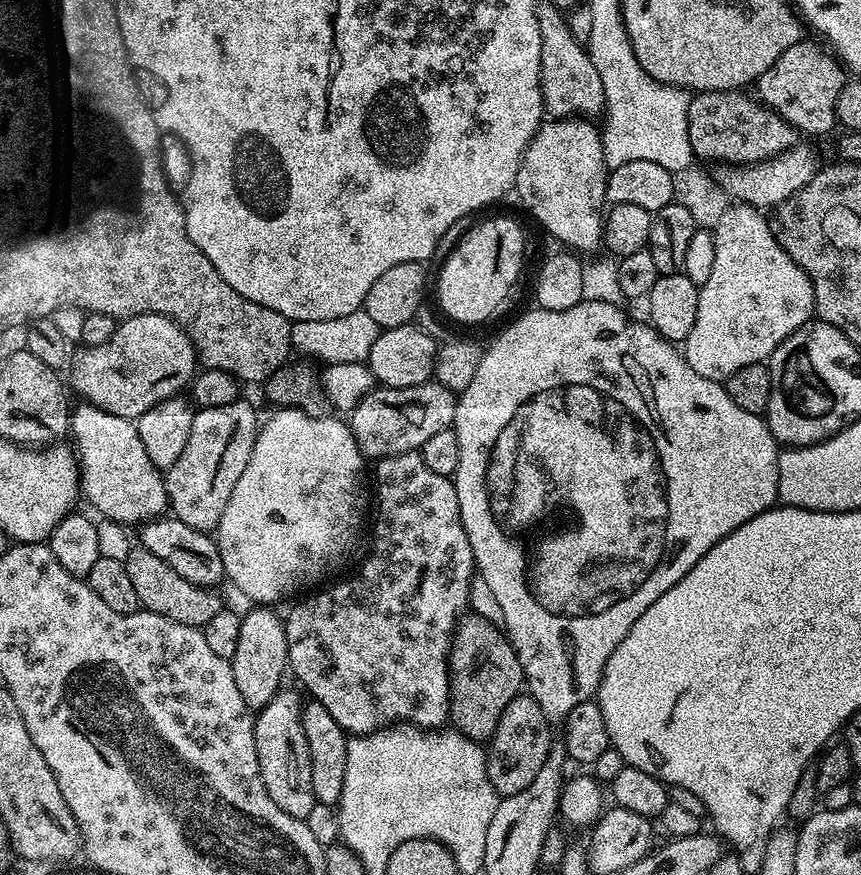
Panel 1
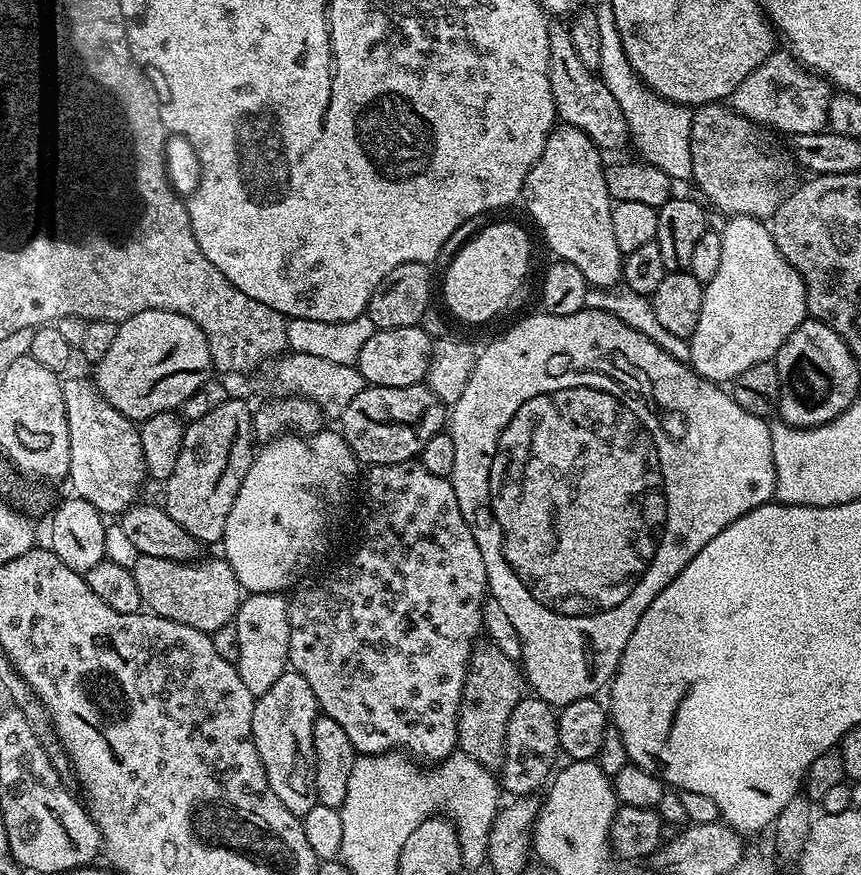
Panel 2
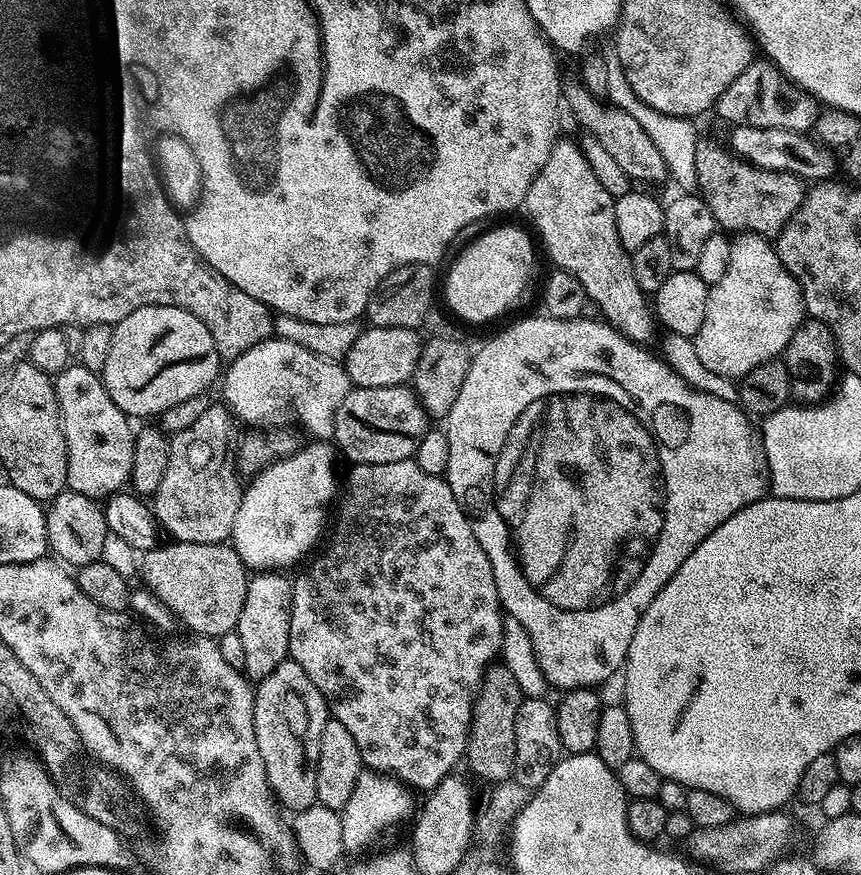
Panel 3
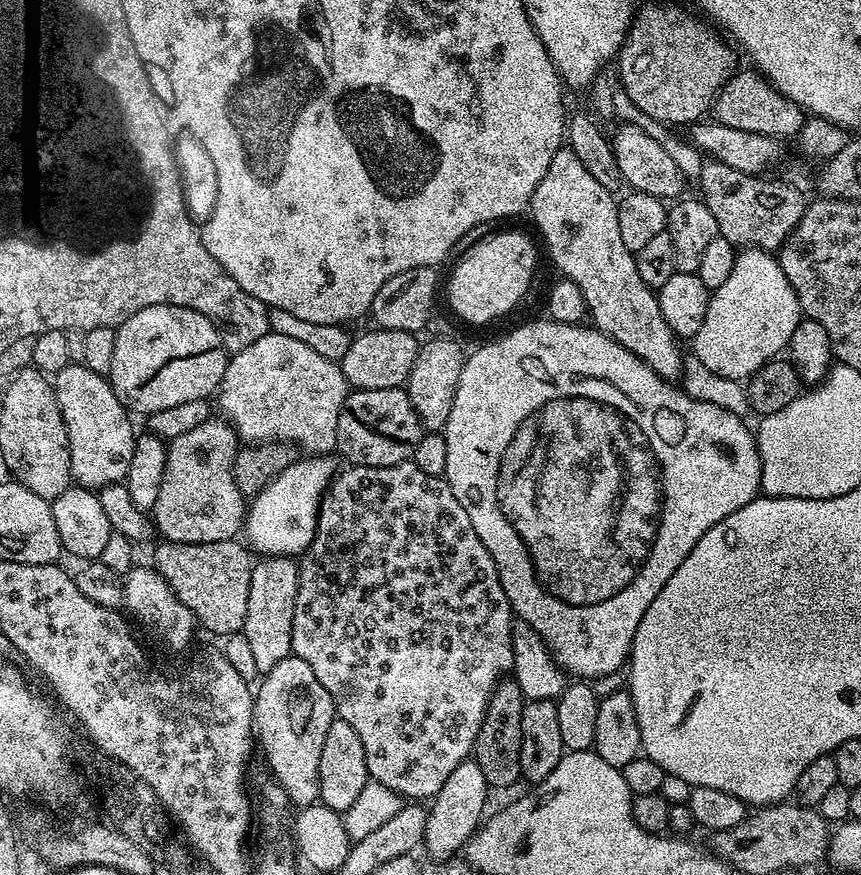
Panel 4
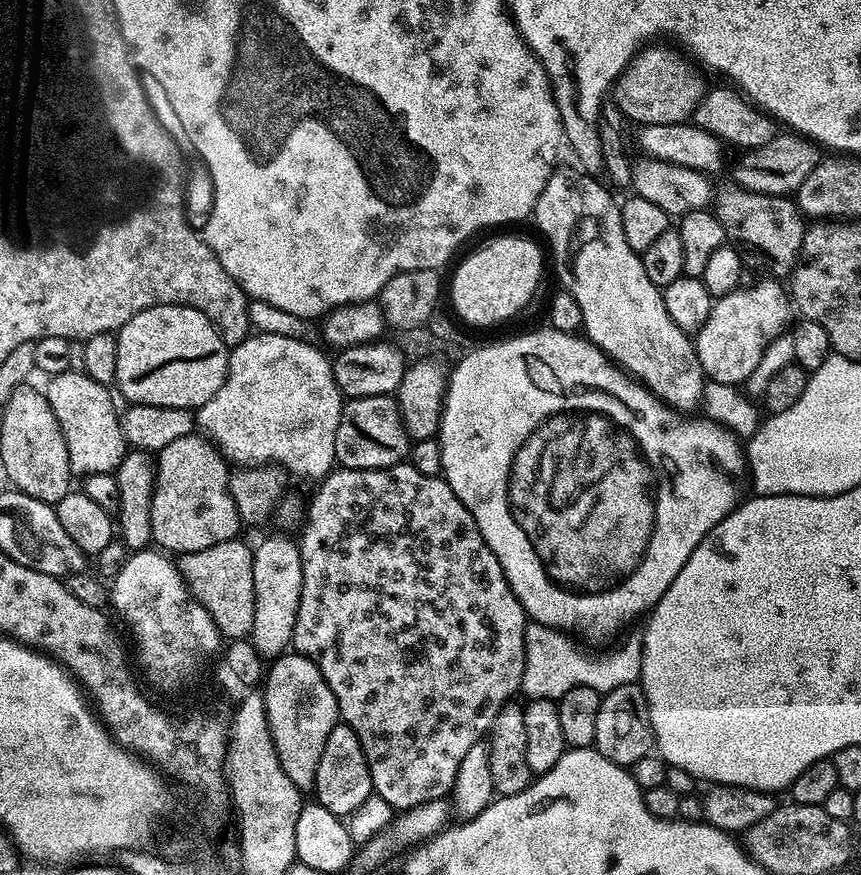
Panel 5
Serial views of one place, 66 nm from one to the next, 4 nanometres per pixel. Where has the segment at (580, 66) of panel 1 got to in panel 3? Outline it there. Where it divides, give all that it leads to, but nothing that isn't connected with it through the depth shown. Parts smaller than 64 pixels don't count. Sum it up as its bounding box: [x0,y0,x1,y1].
[566,82,669,184]

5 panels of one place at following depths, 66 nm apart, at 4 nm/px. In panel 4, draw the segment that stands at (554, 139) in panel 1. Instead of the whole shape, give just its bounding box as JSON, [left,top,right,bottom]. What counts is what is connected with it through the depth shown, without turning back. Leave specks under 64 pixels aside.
[530,147,682,381]

